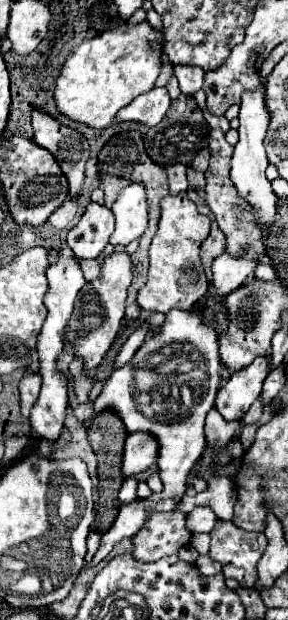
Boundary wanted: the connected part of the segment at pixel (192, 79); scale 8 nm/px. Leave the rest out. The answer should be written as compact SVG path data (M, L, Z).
M176 65L174 75L180 81L180 91L186 95L194 95L202 87L204 71L194 67L194 65Z

